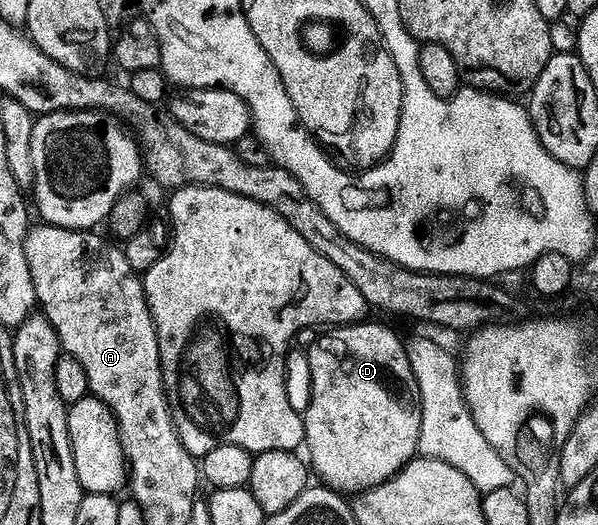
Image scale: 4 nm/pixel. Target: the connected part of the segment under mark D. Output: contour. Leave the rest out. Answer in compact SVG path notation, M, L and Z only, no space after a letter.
M363 320L327 329L310 346L306 366L310 369L310 403L302 414L306 429L304 450L310 453L308 466L319 474L329 489L354 496L399 474L418 454L420 440L420 396L408 364L403 339L378 322Z

